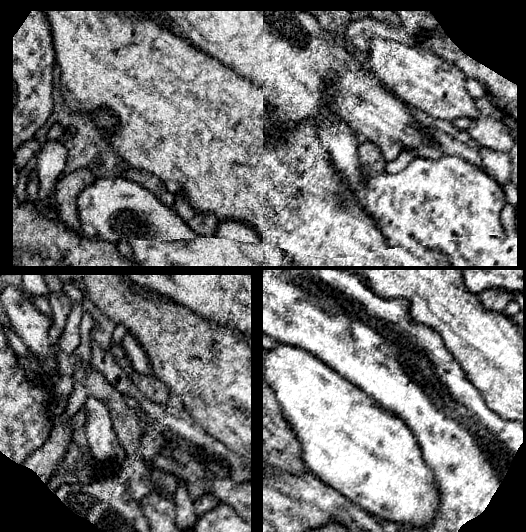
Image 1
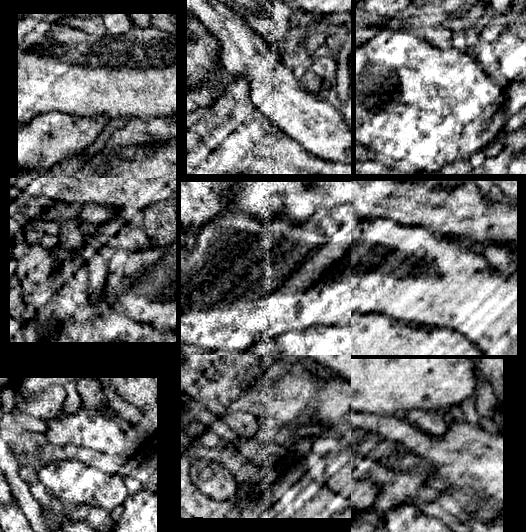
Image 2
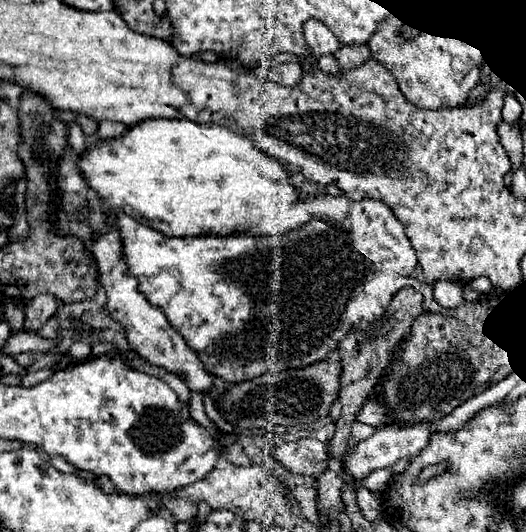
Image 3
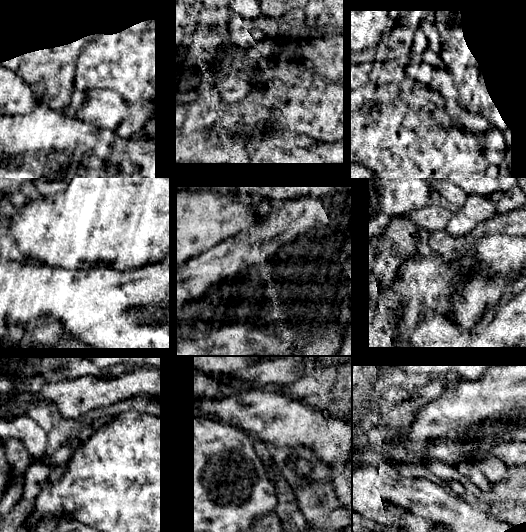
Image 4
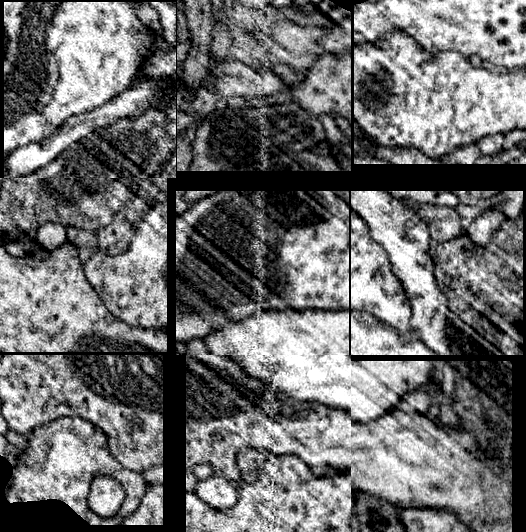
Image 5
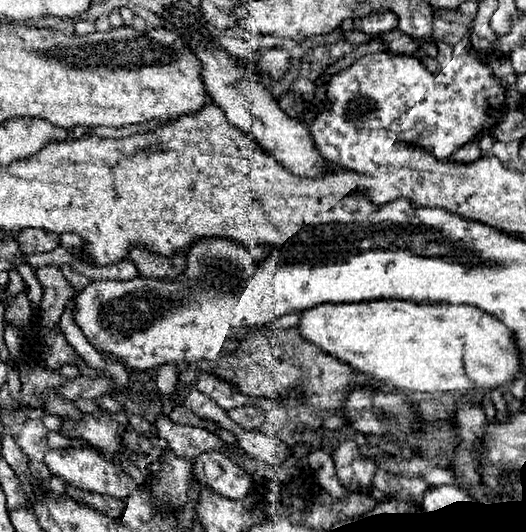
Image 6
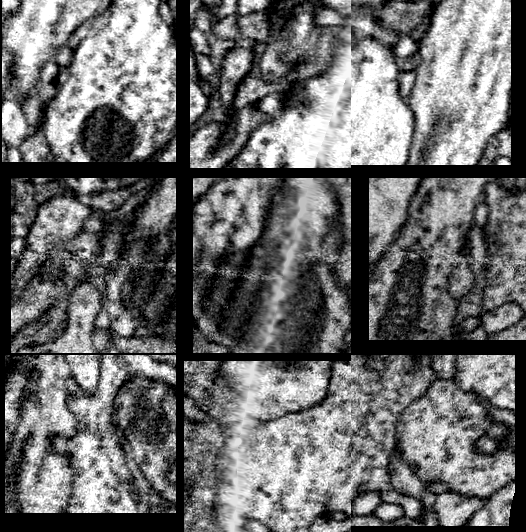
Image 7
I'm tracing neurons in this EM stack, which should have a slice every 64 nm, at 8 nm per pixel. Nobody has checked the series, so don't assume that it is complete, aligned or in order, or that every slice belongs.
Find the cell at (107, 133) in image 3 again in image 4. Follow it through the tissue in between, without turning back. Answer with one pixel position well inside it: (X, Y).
(47, 188)

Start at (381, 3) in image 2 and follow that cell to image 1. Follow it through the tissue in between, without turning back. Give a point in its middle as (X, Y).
(485, 131)

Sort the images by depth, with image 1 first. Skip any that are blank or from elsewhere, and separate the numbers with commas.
1, 6, 2, 4, 7, 3, 5

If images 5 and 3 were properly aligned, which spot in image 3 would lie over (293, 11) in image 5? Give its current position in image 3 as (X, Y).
(234, 519)

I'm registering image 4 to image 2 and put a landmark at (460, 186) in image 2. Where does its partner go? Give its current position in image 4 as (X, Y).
(76, 421)

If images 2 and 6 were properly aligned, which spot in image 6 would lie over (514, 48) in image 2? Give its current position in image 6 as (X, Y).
(521, 35)

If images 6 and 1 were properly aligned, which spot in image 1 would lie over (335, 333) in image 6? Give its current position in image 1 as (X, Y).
(279, 374)

